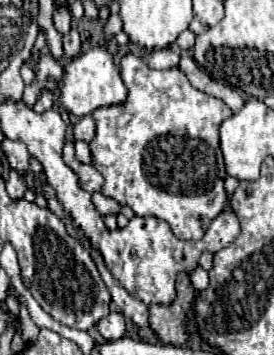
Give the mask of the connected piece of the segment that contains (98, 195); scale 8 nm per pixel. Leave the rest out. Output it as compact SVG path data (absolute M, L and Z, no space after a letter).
M94 192L94 194L92 194L92 202L94 202L96 210L98 210L102 216L118 214L118 212L120 212L120 204L118 204L114 198L104 196L102 192Z

